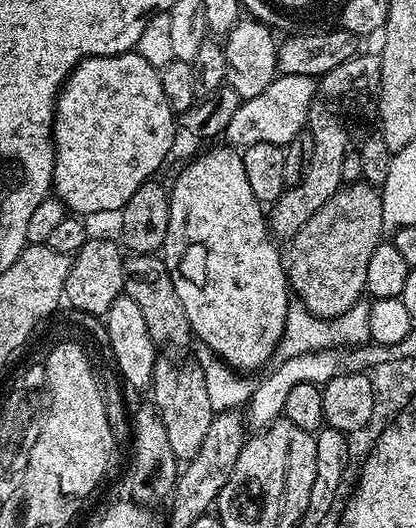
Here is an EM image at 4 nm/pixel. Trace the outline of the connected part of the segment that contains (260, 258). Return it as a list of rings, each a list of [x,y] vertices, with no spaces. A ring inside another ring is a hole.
[[[222,143],[219,149],[210,149],[207,153],[202,153],[178,178],[174,181],[174,186],[169,186],[168,196],[170,198],[170,218],[168,219],[168,235],[164,246],[164,260],[172,287],[176,287],[176,299],[184,307],[184,315],[188,315],[191,334],[198,337],[210,348],[209,352],[213,356],[229,363],[235,370],[254,369],[269,353],[273,354],[278,347],[278,340],[282,338],[282,332],[286,326],[286,315],[292,304],[292,290],[288,284],[288,269],[284,264],[284,257],[278,254],[275,238],[270,232],[267,214],[264,212],[263,202],[252,195],[252,186],[248,184],[248,174],[244,172],[242,154],[237,148],[229,144]]]

